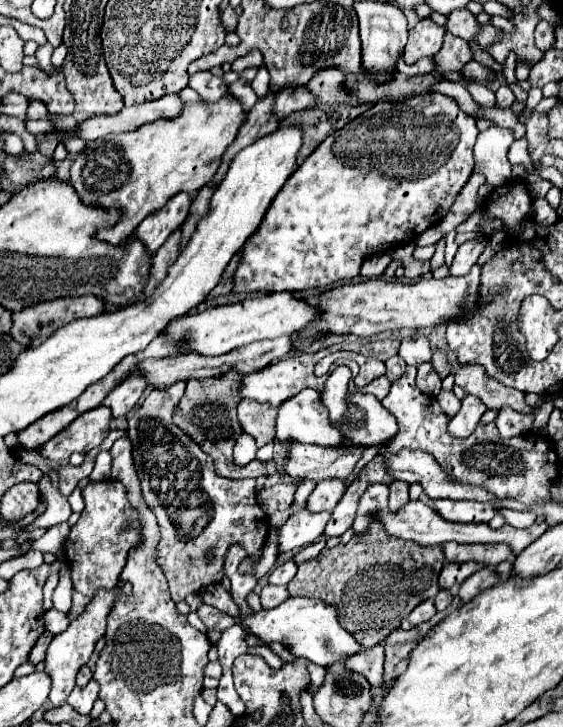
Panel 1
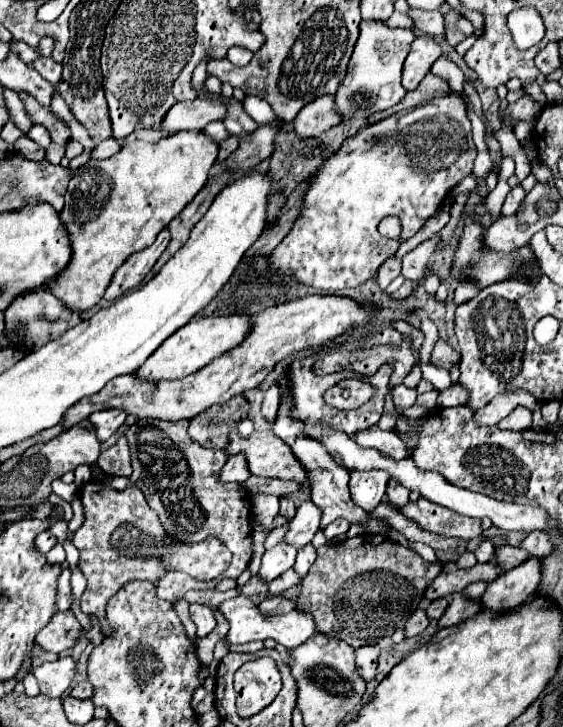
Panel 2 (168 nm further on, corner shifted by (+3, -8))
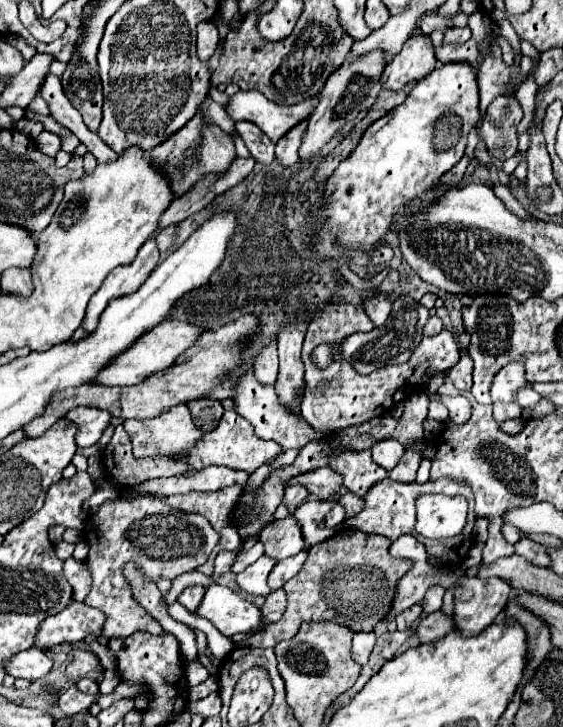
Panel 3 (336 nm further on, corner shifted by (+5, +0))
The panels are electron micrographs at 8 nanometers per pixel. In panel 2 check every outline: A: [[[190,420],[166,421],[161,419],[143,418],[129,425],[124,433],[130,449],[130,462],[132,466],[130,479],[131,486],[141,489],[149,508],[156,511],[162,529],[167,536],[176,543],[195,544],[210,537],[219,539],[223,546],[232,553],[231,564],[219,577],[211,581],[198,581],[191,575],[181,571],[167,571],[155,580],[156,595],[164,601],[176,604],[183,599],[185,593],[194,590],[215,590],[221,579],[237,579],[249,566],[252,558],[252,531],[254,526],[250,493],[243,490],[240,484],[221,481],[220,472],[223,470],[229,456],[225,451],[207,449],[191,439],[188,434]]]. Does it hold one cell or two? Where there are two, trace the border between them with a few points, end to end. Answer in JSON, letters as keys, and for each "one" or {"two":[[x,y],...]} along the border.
{"A":"one"}

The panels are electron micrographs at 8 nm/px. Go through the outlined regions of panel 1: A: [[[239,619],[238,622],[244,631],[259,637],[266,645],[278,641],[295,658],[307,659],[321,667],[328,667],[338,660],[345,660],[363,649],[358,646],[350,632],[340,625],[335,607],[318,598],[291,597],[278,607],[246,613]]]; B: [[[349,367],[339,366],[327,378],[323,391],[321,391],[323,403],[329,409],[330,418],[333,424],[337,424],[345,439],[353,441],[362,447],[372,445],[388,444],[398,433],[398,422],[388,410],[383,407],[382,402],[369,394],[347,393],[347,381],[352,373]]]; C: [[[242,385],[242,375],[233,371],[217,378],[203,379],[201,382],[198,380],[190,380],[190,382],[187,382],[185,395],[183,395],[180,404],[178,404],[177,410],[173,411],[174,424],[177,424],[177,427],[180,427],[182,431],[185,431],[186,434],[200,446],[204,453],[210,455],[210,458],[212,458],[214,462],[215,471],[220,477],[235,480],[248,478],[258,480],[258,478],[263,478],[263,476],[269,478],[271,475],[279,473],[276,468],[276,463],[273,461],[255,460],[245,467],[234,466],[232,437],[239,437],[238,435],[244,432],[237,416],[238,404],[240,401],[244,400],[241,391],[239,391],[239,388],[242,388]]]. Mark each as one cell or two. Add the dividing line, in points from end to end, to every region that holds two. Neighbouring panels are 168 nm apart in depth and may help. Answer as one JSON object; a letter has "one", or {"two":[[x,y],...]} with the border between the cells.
{"A":"one","B":"one","C":"one"}

